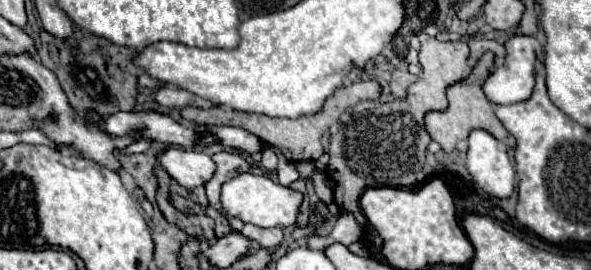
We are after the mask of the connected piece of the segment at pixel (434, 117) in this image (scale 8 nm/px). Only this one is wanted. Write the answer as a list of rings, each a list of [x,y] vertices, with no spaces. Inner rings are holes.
[[[486,52],[480,58],[480,62],[474,66],[474,72],[472,72],[470,78],[466,78],[466,80],[462,80],[462,82],[458,82],[458,84],[454,84],[454,86],[448,88],[448,102],[450,102],[448,110],[444,110],[444,112],[428,112],[426,114],[426,130],[428,130],[430,138],[436,140],[442,146],[444,152],[454,152],[456,144],[460,140],[466,140],[468,134],[472,130],[476,130],[476,128],[490,132],[492,136],[496,136],[496,140],[504,142],[508,148],[516,146],[514,136],[508,134],[508,130],[502,126],[502,122],[496,118],[496,114],[494,114],[494,124],[490,124],[494,108],[492,108],[492,102],[486,98],[486,94],[482,92],[482,84],[490,76],[492,66],[494,66],[494,54]]]

